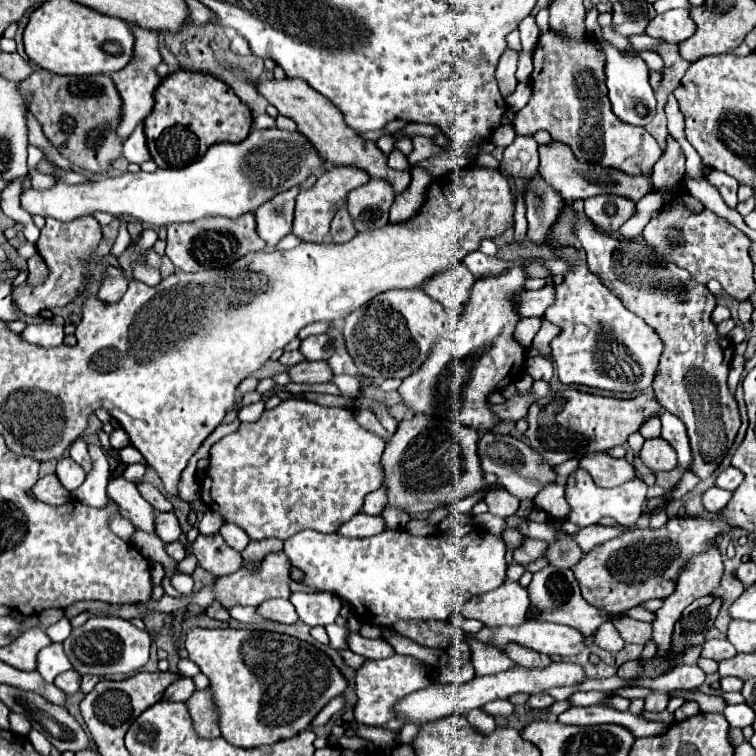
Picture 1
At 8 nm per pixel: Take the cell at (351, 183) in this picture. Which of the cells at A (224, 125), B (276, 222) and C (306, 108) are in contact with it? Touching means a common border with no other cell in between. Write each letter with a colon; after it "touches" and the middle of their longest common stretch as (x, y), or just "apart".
A: apart
B: touches (293, 211)
C: touches (351, 166)

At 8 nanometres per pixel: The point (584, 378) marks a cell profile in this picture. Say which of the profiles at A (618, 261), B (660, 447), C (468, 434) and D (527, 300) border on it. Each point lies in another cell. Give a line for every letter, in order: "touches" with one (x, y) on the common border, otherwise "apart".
A: touches (634, 314)
B: apart
C: apart
D: touches (551, 300)

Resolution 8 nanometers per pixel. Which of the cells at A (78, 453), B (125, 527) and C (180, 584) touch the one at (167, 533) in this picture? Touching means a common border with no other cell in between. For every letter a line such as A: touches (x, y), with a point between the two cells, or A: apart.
A: apart
B: apart
C: apart

